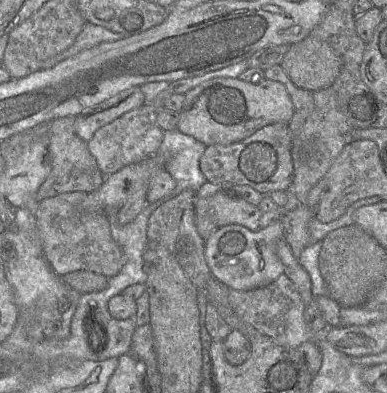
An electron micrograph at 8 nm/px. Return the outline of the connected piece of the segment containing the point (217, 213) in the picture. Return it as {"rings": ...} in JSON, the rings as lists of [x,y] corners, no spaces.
{"rings":[[[219,192],[204,198],[195,195],[194,211],[209,218],[217,227],[238,224],[252,231],[260,229],[263,214],[258,206],[244,199]]]}

